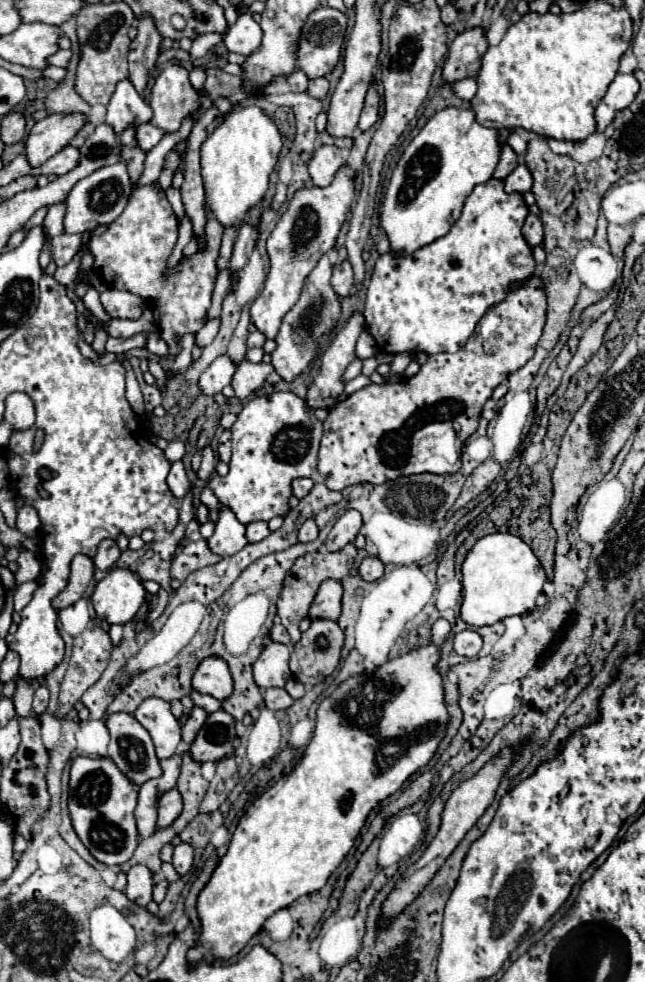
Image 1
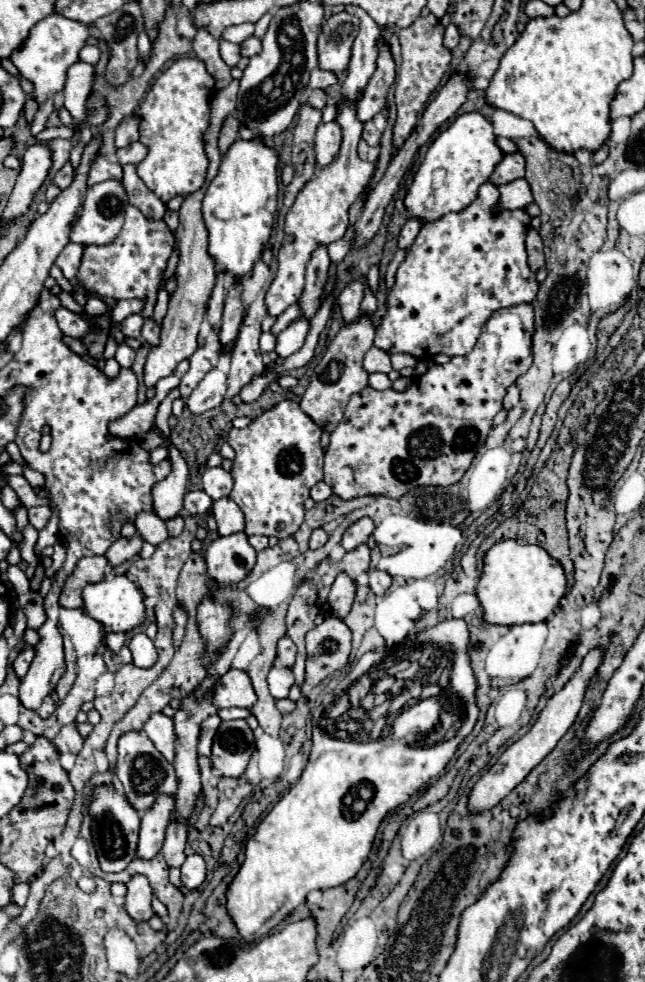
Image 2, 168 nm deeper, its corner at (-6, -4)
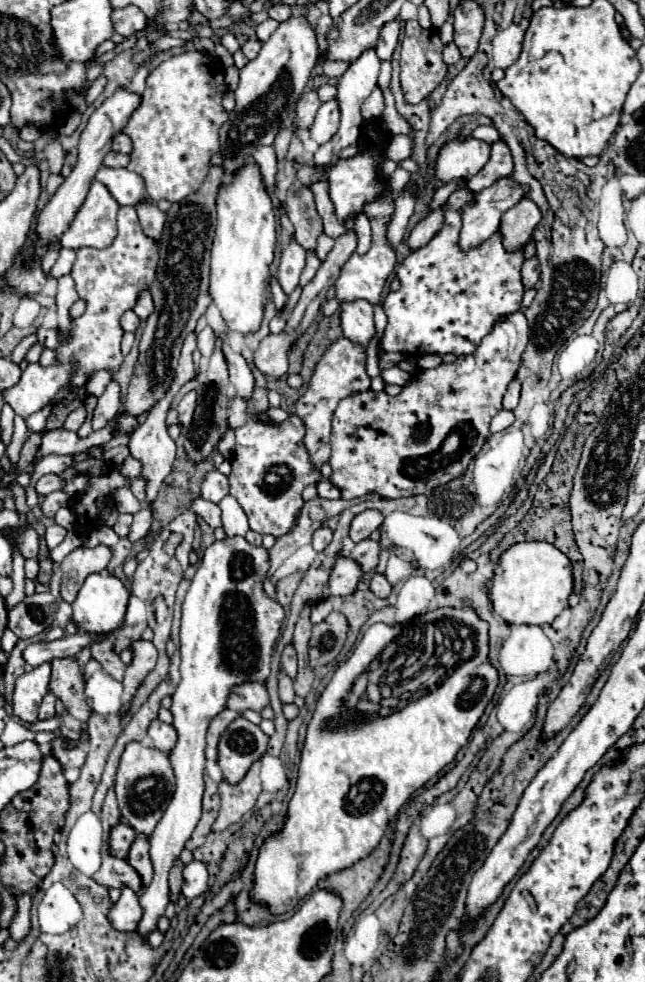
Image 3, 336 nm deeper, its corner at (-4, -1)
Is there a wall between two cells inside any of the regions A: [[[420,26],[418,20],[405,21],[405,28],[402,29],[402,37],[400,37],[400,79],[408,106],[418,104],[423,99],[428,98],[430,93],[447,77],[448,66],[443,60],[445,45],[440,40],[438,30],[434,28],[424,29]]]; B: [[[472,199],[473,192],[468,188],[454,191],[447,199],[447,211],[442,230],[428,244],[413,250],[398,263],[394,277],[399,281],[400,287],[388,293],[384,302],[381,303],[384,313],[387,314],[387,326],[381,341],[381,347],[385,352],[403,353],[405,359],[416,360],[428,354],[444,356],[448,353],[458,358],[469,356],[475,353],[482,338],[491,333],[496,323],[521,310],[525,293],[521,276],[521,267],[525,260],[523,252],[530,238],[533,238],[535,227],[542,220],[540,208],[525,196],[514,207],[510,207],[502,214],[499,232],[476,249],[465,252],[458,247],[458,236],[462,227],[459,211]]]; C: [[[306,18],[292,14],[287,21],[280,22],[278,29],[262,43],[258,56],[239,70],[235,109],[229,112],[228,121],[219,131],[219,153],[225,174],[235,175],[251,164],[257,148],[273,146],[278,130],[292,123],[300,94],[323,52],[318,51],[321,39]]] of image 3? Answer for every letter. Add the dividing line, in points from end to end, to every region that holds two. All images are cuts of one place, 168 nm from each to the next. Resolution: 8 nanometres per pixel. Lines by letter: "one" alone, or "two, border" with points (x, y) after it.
A: one
B: two, border (499, 231), (501, 244), (507, 252), (522, 252)
C: one

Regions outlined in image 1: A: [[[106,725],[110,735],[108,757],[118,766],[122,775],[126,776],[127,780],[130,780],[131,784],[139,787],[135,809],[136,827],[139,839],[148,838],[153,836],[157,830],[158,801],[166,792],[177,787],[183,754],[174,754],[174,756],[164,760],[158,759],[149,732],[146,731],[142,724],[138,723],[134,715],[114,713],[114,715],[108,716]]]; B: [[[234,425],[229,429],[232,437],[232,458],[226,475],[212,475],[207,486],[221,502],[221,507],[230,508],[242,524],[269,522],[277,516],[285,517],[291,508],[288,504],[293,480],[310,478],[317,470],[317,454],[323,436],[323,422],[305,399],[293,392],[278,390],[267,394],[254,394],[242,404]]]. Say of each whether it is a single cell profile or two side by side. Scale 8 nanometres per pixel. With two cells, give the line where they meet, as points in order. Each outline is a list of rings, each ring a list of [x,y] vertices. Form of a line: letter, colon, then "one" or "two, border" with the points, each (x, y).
A: two, border (161, 760), (159, 763), (162, 773), (156, 778), (148, 779), (139, 787)
B: one

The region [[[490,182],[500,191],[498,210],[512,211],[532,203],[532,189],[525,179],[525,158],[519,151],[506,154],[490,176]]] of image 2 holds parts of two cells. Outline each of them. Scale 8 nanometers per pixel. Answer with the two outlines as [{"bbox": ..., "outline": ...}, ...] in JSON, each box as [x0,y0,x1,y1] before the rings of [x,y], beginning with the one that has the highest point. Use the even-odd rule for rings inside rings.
[{"bbox":[490,151,525,187],"outline":[[[516,151],[506,154],[500,164],[496,165],[490,182],[497,187],[520,178],[525,178],[525,158],[521,152]]]},{"bbox":[497,178,533,211],"outline":[[[525,178],[497,186],[497,191],[500,191],[498,210],[512,211],[519,208],[526,209],[533,201],[532,189],[529,188]]]}]

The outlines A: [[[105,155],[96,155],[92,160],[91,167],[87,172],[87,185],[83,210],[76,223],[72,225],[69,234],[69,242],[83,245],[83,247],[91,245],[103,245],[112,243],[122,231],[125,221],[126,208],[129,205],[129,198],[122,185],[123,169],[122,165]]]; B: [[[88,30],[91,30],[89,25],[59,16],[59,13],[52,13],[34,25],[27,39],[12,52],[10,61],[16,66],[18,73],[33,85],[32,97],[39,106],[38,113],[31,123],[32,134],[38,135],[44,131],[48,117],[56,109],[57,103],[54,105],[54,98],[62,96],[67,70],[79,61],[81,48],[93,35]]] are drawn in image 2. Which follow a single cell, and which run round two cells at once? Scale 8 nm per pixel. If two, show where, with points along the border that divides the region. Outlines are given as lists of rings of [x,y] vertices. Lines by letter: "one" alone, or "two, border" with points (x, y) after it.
A: two, border (120, 180), (108, 178), (88, 187)
B: one

